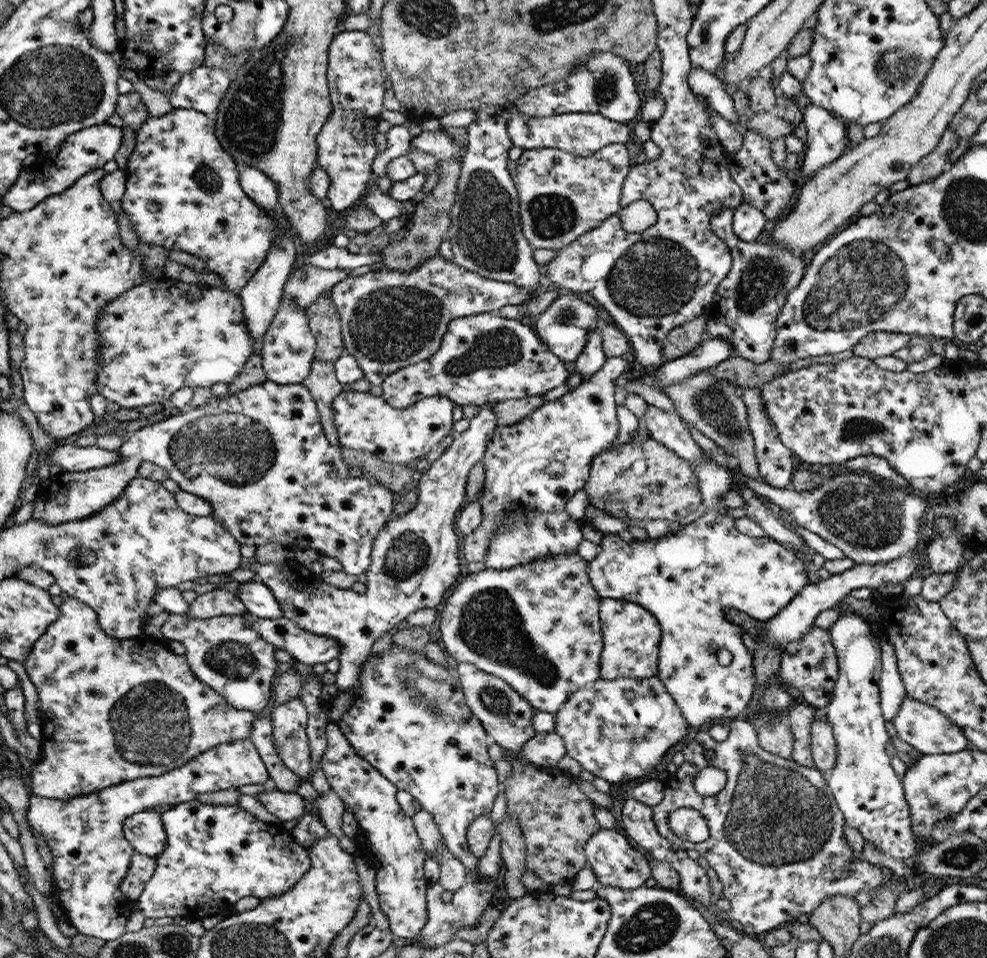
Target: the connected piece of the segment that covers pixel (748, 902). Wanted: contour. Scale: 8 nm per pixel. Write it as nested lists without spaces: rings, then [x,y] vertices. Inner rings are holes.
[[[747,714],[728,720],[726,725],[730,727],[726,740],[714,740],[708,733],[710,728],[704,727],[684,747],[684,763],[664,783],[665,794],[662,801],[653,807],[653,818],[662,838],[682,848],[682,852],[698,850],[716,870],[722,882],[723,894],[730,902],[730,911],[725,915],[728,920],[738,920],[742,924],[742,933],[754,938],[761,932],[770,932],[796,921],[799,914],[812,913],[830,895],[856,898],[858,891],[874,893],[880,885],[887,882],[882,867],[852,856],[852,848],[844,838],[846,822],[827,786],[825,773],[818,768],[804,767],[791,758],[782,758],[760,747],[757,726]],[[706,750],[712,750],[714,758],[704,757]],[[708,766],[724,770],[727,784],[716,796],[699,796],[693,790],[694,775]],[[682,807],[702,813],[709,830],[706,840],[690,842],[672,832],[668,817],[670,812]]]

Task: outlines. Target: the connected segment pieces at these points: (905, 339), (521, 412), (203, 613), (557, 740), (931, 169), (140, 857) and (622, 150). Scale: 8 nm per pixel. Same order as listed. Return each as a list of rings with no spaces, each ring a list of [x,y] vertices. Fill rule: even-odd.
[[[870,332],[853,348],[853,354],[874,360],[878,357],[890,356],[904,348],[910,342],[911,335],[893,332]]]
[[[541,394],[524,398],[505,400],[493,404],[498,426],[516,424],[519,420],[529,417],[540,405],[545,405],[546,397]]]
[[[216,588],[198,595],[189,606],[190,611],[186,611],[184,615],[192,620],[204,620],[222,615],[240,615],[247,611],[244,603],[238,599],[238,595],[226,588]]]
[[[556,731],[540,732],[526,741],[520,748],[519,758],[528,759],[535,766],[550,767],[555,770],[556,764],[566,755],[564,739]]]
[[[944,131],[936,148],[923,159],[920,159],[920,161],[910,169],[909,176],[907,177],[910,187],[923,184],[943,174],[944,166],[946,166],[946,163],[950,160],[950,154],[952,154],[952,151],[958,146],[960,139],[954,131]]]
[[[134,852],[130,868],[125,879],[121,882],[121,892],[133,903],[142,894],[146,883],[154,874],[156,859],[150,858],[140,852]]]
[[[622,143],[608,144],[586,158],[564,152],[559,148],[523,149],[516,162],[518,167],[513,182],[519,197],[521,228],[526,241],[533,250],[558,251],[563,249],[621,210],[619,206],[621,191],[631,169],[628,149]]]

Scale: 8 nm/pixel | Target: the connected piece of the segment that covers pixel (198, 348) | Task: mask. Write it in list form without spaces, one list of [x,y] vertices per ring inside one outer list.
[[[165,277],[147,280],[109,302],[100,312],[96,331],[102,357],[97,375],[98,394],[127,409],[162,406],[180,388],[208,388],[218,382],[230,384],[254,355],[253,333],[238,293],[228,288],[183,286],[181,282]]]

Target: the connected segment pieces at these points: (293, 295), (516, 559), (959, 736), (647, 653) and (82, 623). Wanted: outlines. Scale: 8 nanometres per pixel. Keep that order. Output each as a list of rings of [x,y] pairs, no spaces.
[[[299,263],[286,280],[282,300],[291,298],[299,308],[306,310],[320,299],[322,292],[340,283],[348,274],[348,269],[325,269],[318,265]]]
[[[566,508],[550,513],[542,511],[522,512],[506,511],[504,525],[492,533],[488,551],[484,555],[486,569],[501,571],[518,565],[523,565],[550,557],[550,555],[565,555],[566,553],[578,552],[578,546],[582,542],[582,523],[572,519]]]
[[[908,696],[902,700],[901,708],[893,721],[897,736],[924,754],[950,754],[969,748],[966,736],[942,712],[930,707],[930,704],[918,702]]]
[[[601,599],[599,621],[603,636],[600,679],[646,679],[658,675],[657,652],[661,628],[646,608],[625,600]]]
[[[68,597],[61,602],[59,608],[62,608],[62,615],[58,615],[57,622],[54,622],[52,626],[49,627],[49,630],[46,630],[45,634],[37,640],[37,643],[33,645],[32,652],[29,654],[27,660],[25,660],[24,667],[27,669],[28,677],[30,681],[36,686],[36,691],[40,698],[40,713],[39,719],[42,725],[42,738],[41,738],[41,759],[37,761],[37,764],[34,764],[34,769],[32,771],[32,795],[40,796],[45,798],[50,798],[51,800],[70,800],[76,797],[91,795],[96,791],[103,791],[110,789],[111,787],[129,783],[130,780],[142,779],[144,777],[156,777],[160,775],[165,775],[167,772],[174,770],[176,767],[182,767],[186,763],[189,763],[192,759],[196,759],[198,755],[201,755],[203,752],[209,751],[212,747],[217,747],[219,744],[232,743],[234,740],[238,739],[248,739],[252,735],[253,724],[256,723],[256,713],[251,711],[246,711],[245,709],[236,709],[225,700],[216,690],[210,688],[209,685],[206,685],[193,673],[192,667],[188,664],[188,658],[184,655],[174,654],[168,646],[168,643],[165,639],[160,640],[156,637],[150,636],[144,631],[142,634],[137,637],[123,638],[119,639],[118,637],[110,636],[109,633],[105,632],[100,625],[100,618],[97,616],[97,611],[90,607],[89,604],[86,604],[85,601],[78,600],[74,597]]]

